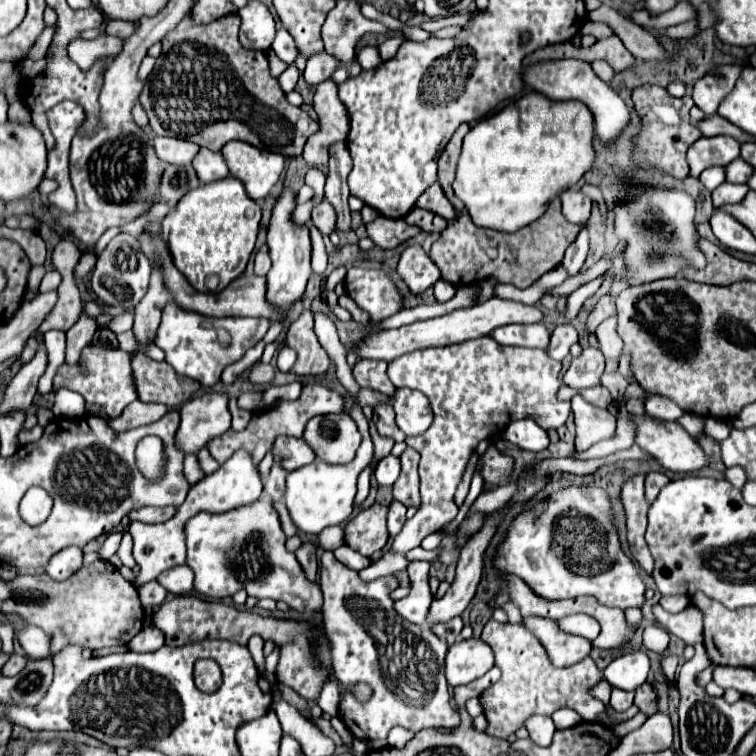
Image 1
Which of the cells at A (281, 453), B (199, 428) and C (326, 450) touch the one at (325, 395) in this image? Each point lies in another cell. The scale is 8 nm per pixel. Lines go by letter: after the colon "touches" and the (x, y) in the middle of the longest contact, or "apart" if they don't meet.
A: touches (285, 435)
B: touches (218, 437)
C: touches (318, 415)

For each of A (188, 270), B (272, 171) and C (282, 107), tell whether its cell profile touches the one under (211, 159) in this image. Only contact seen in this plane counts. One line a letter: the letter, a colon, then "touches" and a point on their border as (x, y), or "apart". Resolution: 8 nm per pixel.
A: touches (215, 180)
B: touches (225, 162)
C: touches (210, 149)

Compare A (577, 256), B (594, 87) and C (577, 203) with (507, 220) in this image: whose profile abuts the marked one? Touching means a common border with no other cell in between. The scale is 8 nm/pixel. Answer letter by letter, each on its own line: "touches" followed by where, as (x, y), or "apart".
A: apart
B: touches (567, 100)
C: touches (566, 189)

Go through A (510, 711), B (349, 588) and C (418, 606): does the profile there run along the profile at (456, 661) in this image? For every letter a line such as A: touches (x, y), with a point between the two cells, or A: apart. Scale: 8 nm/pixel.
A: touches (491, 649)
B: touches (444, 666)
C: apart

